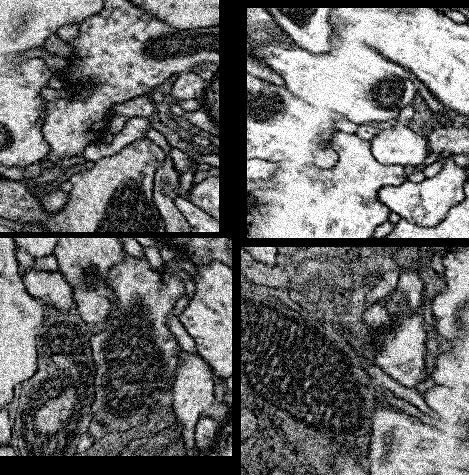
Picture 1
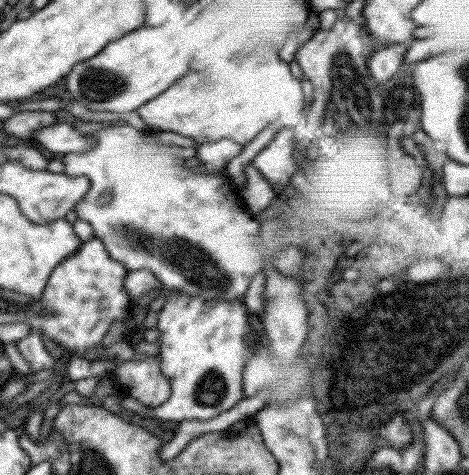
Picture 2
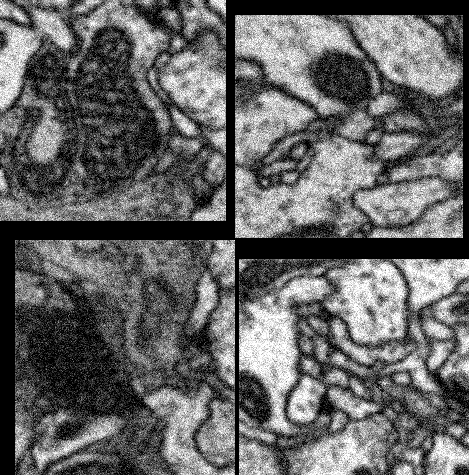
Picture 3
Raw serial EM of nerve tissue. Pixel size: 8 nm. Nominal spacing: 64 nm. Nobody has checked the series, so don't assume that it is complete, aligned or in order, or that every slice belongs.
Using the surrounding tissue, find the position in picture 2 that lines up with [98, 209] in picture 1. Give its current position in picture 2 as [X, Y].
[119, 465]

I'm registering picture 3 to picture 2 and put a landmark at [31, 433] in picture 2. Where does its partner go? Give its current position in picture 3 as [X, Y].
[418, 436]

